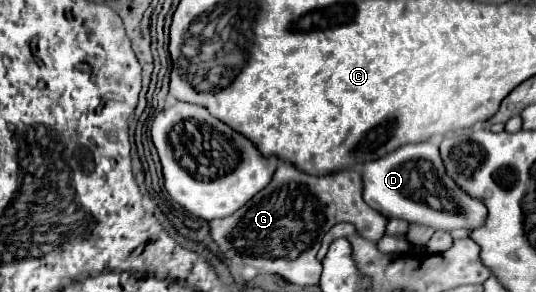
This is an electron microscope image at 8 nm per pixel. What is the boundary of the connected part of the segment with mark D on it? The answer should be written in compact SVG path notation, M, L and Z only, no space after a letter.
M431 141L409 143L381 159L363 163L361 179L365 203L387 219L399 217L409 223L429 225L441 231L459 227L471 231L473 227L479 227L487 215L483 203L477 203L477 199L469 199L469 195L465 195L465 191L461 191L457 183L449 179L449 175L445 175L439 147Z

